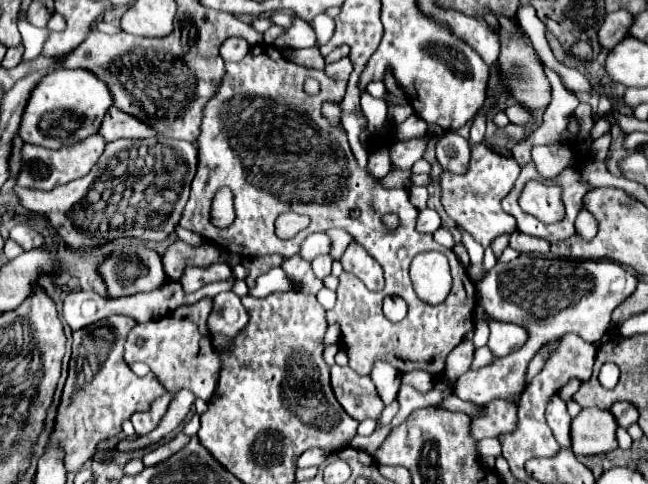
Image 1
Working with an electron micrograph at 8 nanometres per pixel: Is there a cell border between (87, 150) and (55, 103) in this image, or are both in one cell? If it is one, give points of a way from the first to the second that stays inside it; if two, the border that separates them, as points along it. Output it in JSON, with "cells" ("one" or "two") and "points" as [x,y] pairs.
{"cells":"two","points":[[25,143],[36,144],[51,150],[60,150],[61,148],[76,146],[89,136],[99,133]]}

